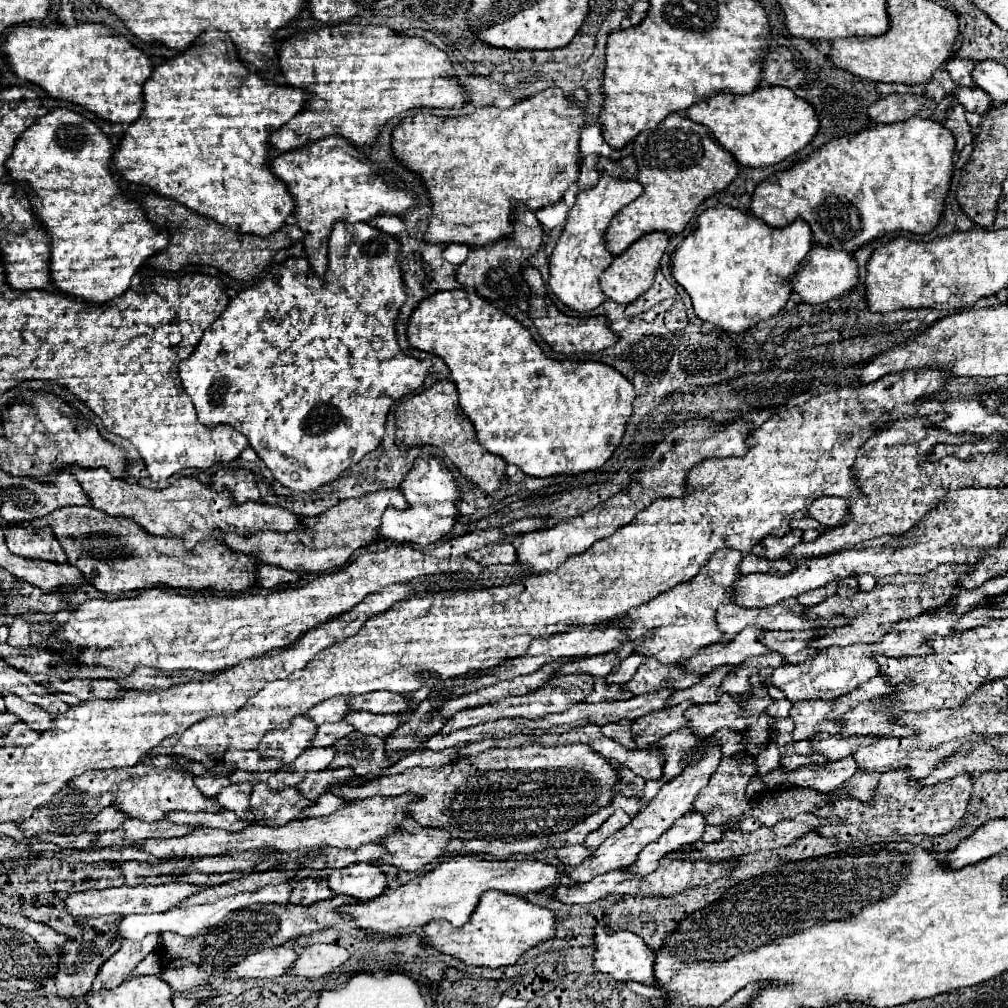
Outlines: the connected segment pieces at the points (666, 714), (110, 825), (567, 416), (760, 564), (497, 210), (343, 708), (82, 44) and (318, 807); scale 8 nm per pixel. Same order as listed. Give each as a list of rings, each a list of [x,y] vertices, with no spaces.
[[[684,701],[675,707],[660,709],[660,711],[648,713],[646,717],[640,717],[638,721],[632,723],[632,737],[636,739],[636,743],[640,747],[656,743],[658,739],[662,739],[670,731],[686,725],[684,711],[691,705],[692,702]]]
[[[106,807],[106,809],[102,809],[102,811],[86,825],[86,831],[88,831],[88,833],[110,831],[110,829],[116,829],[124,819],[128,819],[124,813],[120,813],[120,811],[114,809],[114,807]]]
[[[464,289],[424,299],[408,323],[410,345],[442,357],[458,387],[462,411],[474,423],[484,449],[532,477],[578,475],[600,469],[622,443],[632,415],[634,387],[622,373],[596,361],[556,361],[544,355],[530,331],[486,299]]]
[[[746,555],[740,563],[740,573],[746,575],[746,573],[776,573],[776,575],[784,575],[784,573],[778,573],[772,569],[772,561],[770,559],[764,559],[764,557],[756,557],[756,555]]]
[[[558,87],[526,97],[510,109],[480,107],[464,117],[436,117],[426,113],[404,117],[394,129],[392,149],[408,169],[420,173],[430,191],[434,217],[424,239],[430,243],[466,243],[470,247],[490,245],[510,237],[514,203],[526,203],[528,209],[538,211],[562,201],[568,189],[564,169],[580,157],[580,133],[584,125],[586,111]]]
[[[332,697],[330,701],[322,701],[322,705],[316,705],[314,709],[310,709],[306,717],[310,717],[316,725],[322,725],[322,723],[336,723],[346,713],[350,713],[346,697]]]
[[[86,23],[86,25],[56,27],[56,29],[52,27],[14,27],[8,33],[2,45],[2,51],[6,53],[10,67],[18,77],[40,85],[42,89],[46,89],[50,97],[82,105],[84,109],[96,113],[98,117],[106,121],[134,123],[144,109],[142,87],[154,69],[152,59],[140,47],[134,47],[130,41],[126,41],[126,37],[118,35],[108,25]]]
[[[326,791],[314,805],[310,805],[310,809],[306,809],[306,817],[322,817],[322,815],[330,815],[338,809],[342,809],[342,805],[348,805],[350,801],[342,801],[342,797],[336,797],[334,793]]]

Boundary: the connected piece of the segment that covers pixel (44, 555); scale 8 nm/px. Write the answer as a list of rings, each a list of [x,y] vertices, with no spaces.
[[[10,527],[4,531],[4,535],[6,535],[4,537],[6,545],[14,555],[20,555],[26,559],[66,563],[66,555],[62,553],[62,547],[58,545],[58,539],[50,533],[50,529],[44,529],[42,533],[34,533],[32,529]]]

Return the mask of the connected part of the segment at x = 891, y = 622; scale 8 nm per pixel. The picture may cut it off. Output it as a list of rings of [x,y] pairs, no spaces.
[[[938,565],[938,569],[924,573],[924,575],[890,575],[876,581],[876,587],[872,591],[858,591],[852,597],[840,597],[832,595],[826,601],[814,605],[812,609],[806,609],[810,619],[816,617],[830,617],[830,615],[846,615],[850,617],[848,625],[842,625],[838,629],[826,629],[818,633],[818,639],[812,643],[814,649],[826,649],[832,645],[852,645],[852,643],[878,643],[896,623],[902,619],[910,619],[914,615],[920,615],[924,611],[938,609],[946,605],[946,601],[952,597],[952,589],[958,585],[960,577],[964,573],[970,573],[970,565]]]

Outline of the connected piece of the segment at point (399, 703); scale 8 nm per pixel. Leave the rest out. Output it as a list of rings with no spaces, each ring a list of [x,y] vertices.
[[[386,691],[350,697],[350,705],[354,705],[354,711],[370,711],[370,713],[402,713],[410,709],[406,697]]]

